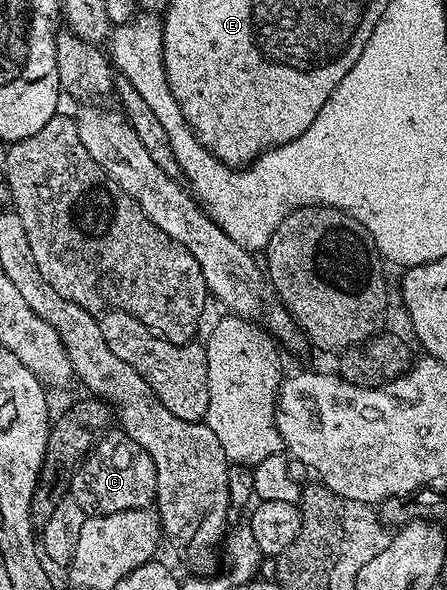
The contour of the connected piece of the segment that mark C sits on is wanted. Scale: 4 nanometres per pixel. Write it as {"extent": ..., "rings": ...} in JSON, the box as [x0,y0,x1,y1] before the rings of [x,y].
{"extent":[69,431,157,515],"rings":[[[109,431],[104,434],[105,437],[96,442],[89,451],[89,456],[77,466],[73,481],[69,485],[69,493],[72,500],[79,503],[79,507],[86,515],[111,515],[119,511],[127,511],[128,509],[148,509],[154,504],[157,495],[157,476],[155,475],[155,463],[151,459],[151,455],[147,455],[147,451],[143,451],[143,447],[139,447],[139,443],[135,443],[135,439],[131,439],[124,431]]]}

